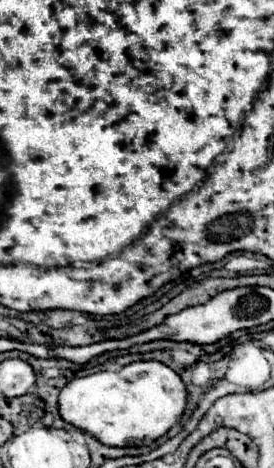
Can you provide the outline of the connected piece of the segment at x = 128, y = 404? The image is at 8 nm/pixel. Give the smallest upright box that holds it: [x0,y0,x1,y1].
[60,361,186,447]

